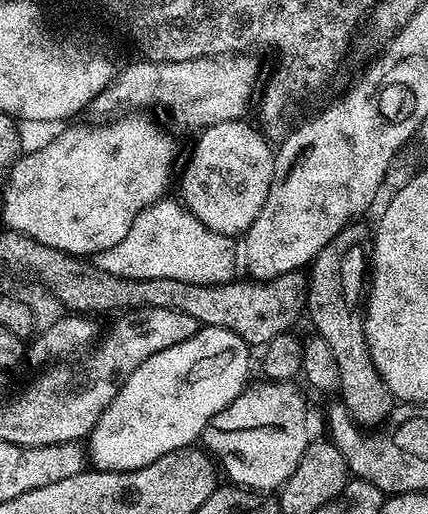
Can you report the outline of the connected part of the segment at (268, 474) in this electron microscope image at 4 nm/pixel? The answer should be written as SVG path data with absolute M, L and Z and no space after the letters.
M272 380L264 384L248 384L243 393L225 407L225 411L209 419L201 438L202 448L217 459L222 476L224 473L227 476L224 478L240 489L278 490L289 475L293 475L313 437L307 430L307 405L302 395L295 393L295 385Z

